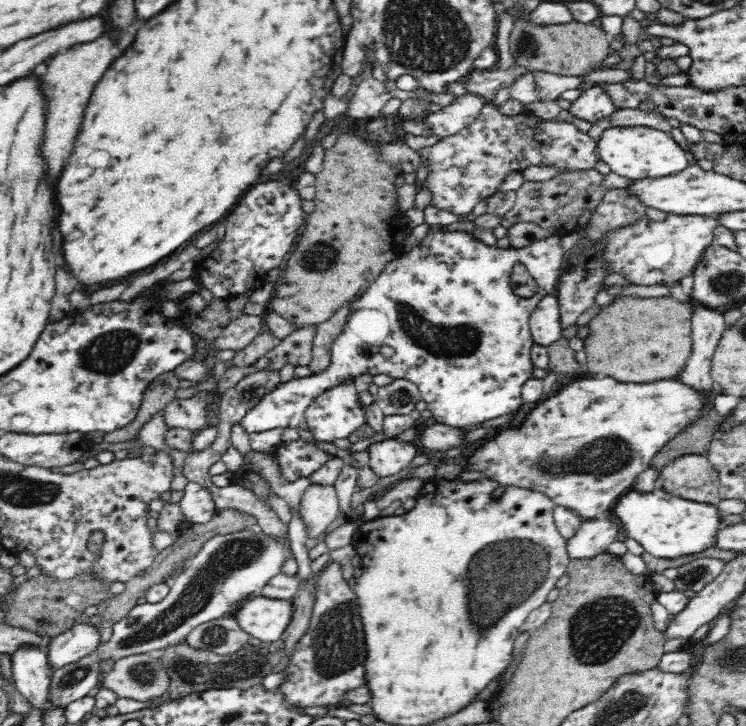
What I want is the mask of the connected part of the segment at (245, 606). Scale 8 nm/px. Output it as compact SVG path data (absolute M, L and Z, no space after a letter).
M260 595L244 600L232 616L250 636L274 646L288 626L292 609L291 599L272 600Z

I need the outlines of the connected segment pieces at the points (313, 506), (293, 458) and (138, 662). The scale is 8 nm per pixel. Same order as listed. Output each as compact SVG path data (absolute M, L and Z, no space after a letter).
M312 483L299 502L299 513L310 538L318 538L336 520L340 502L334 486Z
M299 439L295 443L280 442L275 447L274 457L280 463L284 477L296 480L320 470L328 462L330 455Z
M153 650L115 660L109 671L102 672L100 688L117 694L118 699L148 701L162 696L168 692L170 682L159 654Z

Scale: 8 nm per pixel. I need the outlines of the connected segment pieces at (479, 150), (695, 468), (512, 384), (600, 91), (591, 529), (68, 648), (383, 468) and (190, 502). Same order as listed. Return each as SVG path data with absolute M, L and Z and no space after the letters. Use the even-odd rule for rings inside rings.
M493 102L484 103L478 116L460 132L442 137L430 146L419 148L417 153L421 163L429 170L422 188L429 192L430 204L440 211L456 214L456 217L471 213L478 202L496 194L512 174L521 173L530 166L551 166L555 168L556 174L570 174L594 170L599 160L597 140L582 132L571 121L558 120L557 117L538 117L532 111L506 115L500 105Z
M690 453L661 469L663 490L686 500L716 506L721 500L718 471L706 455Z
M432 227L419 246L414 246L409 252L399 253L394 261L388 262L379 278L368 284L365 294L354 301L346 326L334 342L332 364L320 374L281 382L262 396L246 411L240 422L246 432L300 427L306 409L320 393L342 379L356 378L364 371L372 376L386 375L414 382L436 423L450 428L470 430L484 420L520 410L523 403L521 388L532 377L534 370L530 316L543 296L557 291L557 283L567 259L563 238L558 235L546 236L521 250L501 250L496 246L484 246L467 232L442 232L441 228ZM516 262L525 264L526 270L536 281L538 290L533 296L514 294L510 280L512 266Z
M598 83L598 85L582 90L580 97L572 102L568 111L591 123L614 114L618 108L612 103L612 97L610 93L606 93L608 89L604 86L606 83Z
M613 517L584 520L578 532L567 539L567 553L571 560L590 560L606 553L608 546L621 538L620 524Z
M74 625L66 632L55 636L45 646L47 659L52 670L74 664L90 655L98 645L100 634L90 625Z
M399 439L380 440L370 443L364 454L368 455L368 467L379 478L392 476L414 462L418 449L413 443Z
M195 482L186 484L184 496L178 504L189 524L206 524L212 520L213 515L218 511L209 489Z

